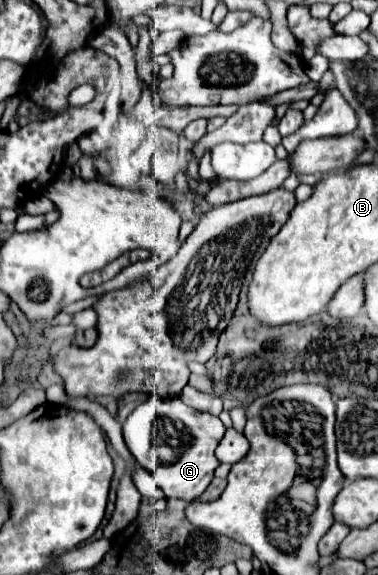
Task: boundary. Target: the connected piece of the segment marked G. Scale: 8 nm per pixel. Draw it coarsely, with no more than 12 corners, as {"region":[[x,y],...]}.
{"region":[[151,394],[123,422],[167,498],[197,500],[219,466],[217,416]]}

